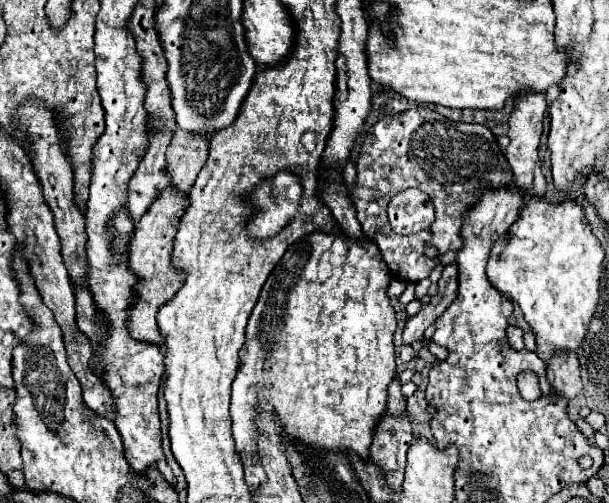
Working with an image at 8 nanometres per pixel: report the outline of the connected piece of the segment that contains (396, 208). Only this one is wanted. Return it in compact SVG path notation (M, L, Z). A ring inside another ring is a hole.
M405 189L389 201L389 223L397 233L413 235L425 231L435 221L433 201L419 189Z

